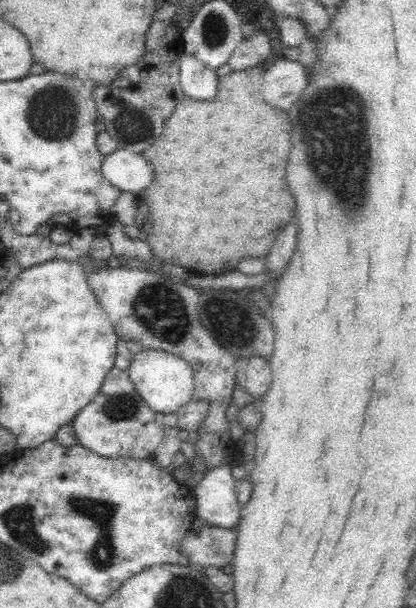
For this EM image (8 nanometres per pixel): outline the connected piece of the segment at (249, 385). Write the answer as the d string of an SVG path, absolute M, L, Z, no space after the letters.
M249 356L241 358L240 363L240 369L236 372L236 382L257 402L271 386L272 372L268 361L260 356Z

